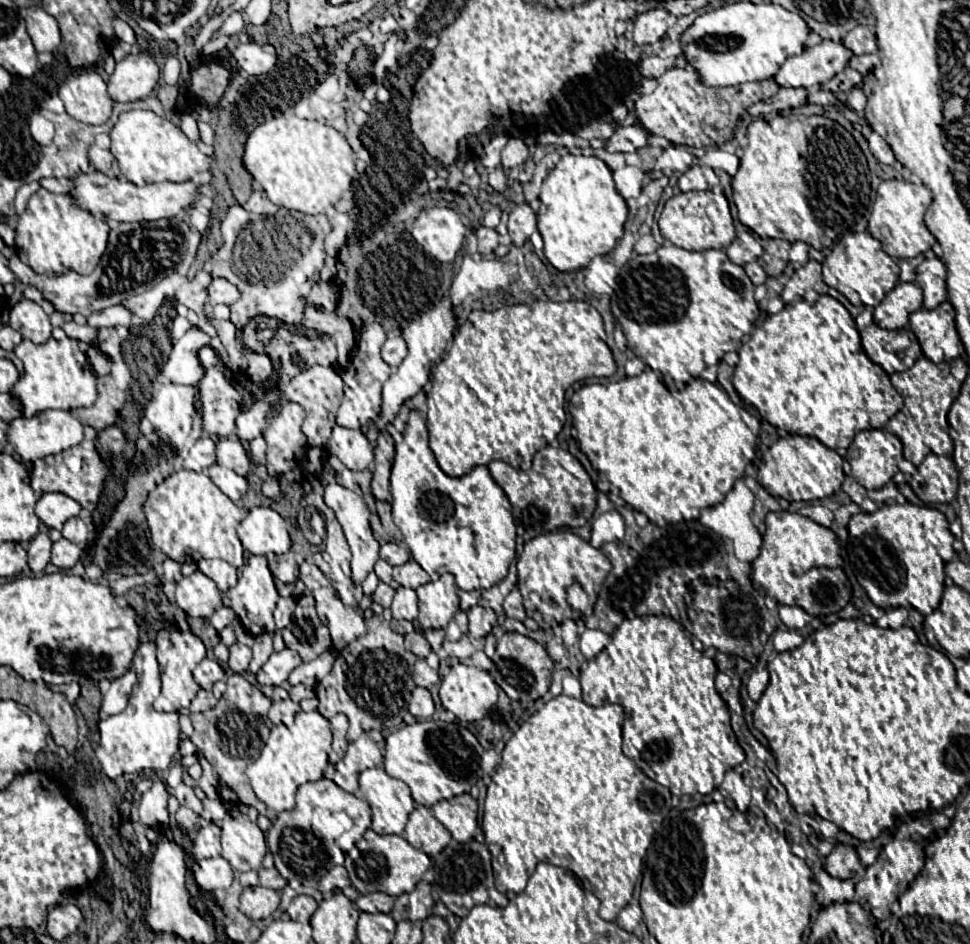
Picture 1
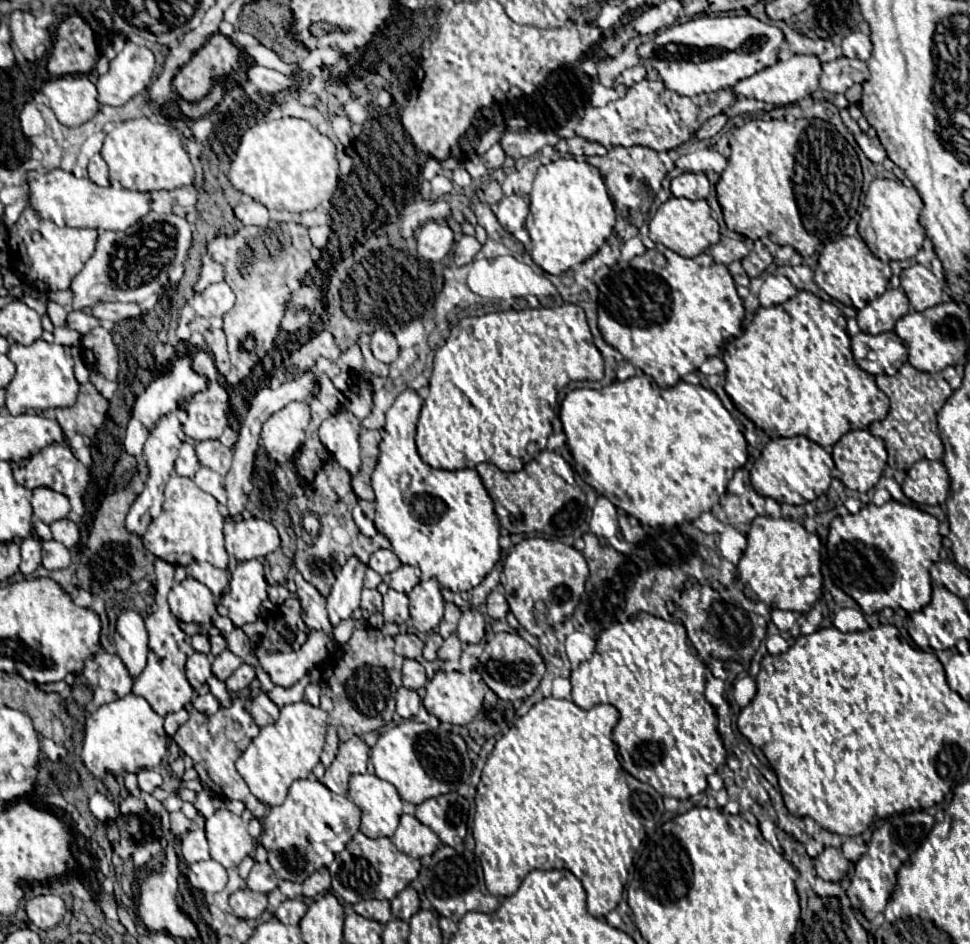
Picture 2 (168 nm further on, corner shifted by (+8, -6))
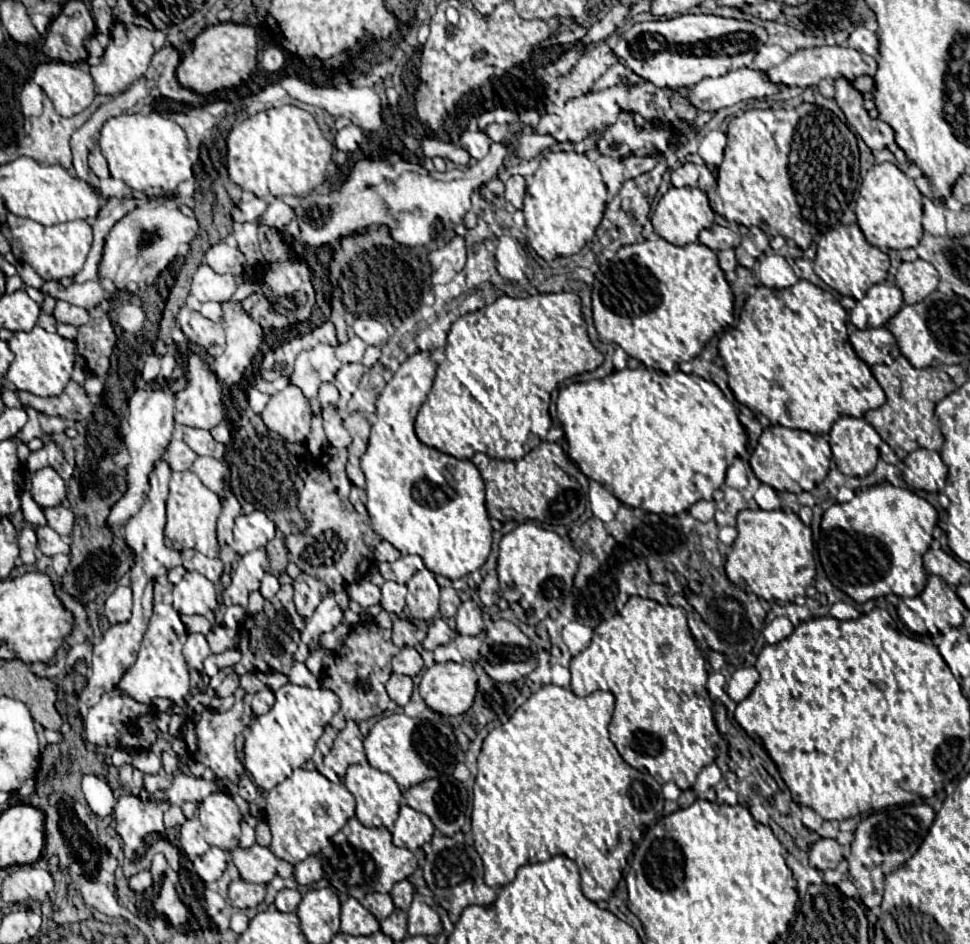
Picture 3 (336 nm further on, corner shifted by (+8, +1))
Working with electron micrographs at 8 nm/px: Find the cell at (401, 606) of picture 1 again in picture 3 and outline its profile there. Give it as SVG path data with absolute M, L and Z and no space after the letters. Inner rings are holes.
M385 581L381 587L381 605L387 613L403 613L405 609L405 595L407 595L407 587L399 585L395 581Z

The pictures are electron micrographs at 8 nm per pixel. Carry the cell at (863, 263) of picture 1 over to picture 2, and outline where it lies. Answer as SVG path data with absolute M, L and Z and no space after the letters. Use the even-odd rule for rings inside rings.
M843 236L835 242L825 244L825 248L819 254L819 264L815 270L815 284L819 288L823 288L831 298L843 304L845 304L845 296L849 296L851 304L857 310L865 308L867 302L871 302L873 298L881 296L889 286L889 278L891 278L889 264L873 256L867 244L863 244L859 236Z

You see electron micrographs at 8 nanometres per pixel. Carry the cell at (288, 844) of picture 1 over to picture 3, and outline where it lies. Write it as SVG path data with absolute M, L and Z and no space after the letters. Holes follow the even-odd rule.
M295 769L291 777L267 793L265 817L273 833L273 843L269 849L279 859L297 865L299 861L321 853L329 845L329 839L351 817L355 817L355 797L343 783L333 783L317 771ZM315 809L323 809L323 813L317 815Z

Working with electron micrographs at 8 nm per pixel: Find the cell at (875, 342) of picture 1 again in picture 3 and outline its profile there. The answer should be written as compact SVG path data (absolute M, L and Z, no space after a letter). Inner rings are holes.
M887 327L865 329L865 331L857 329L849 339L855 353L869 365L875 365L875 363L889 365L893 361L893 353L895 357L899 355L897 341Z

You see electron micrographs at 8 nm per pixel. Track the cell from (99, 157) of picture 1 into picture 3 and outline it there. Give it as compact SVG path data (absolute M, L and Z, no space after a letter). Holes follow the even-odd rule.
M95 147L89 155L89 167L99 179L109 179L109 169L107 169L107 159L101 155L99 147Z

